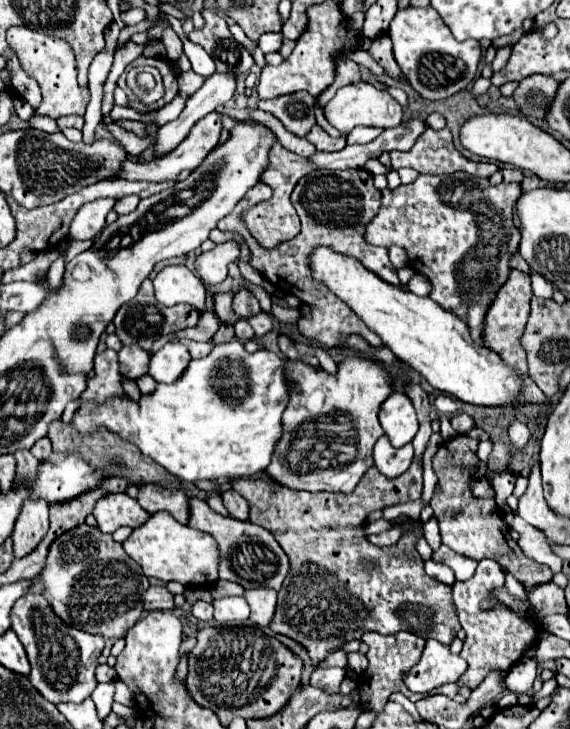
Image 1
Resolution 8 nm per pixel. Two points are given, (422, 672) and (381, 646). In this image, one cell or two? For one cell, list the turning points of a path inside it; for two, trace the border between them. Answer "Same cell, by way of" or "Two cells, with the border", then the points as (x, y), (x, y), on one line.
Two cells, with the border (426, 640), (419, 663), (405, 675), (404, 682), (411, 691), (427, 695)

